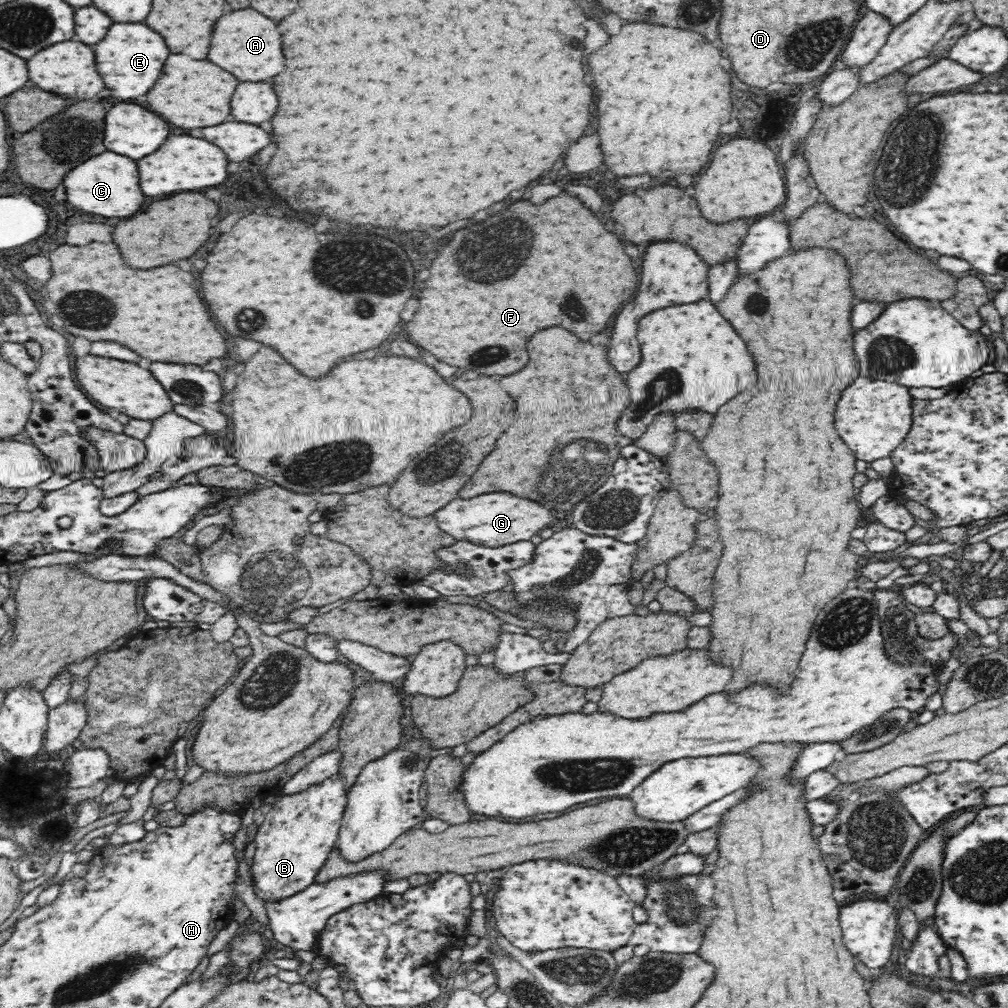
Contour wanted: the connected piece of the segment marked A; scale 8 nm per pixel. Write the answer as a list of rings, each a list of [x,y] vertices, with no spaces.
[[[252,8],[234,10],[228,16],[216,20],[212,30],[212,44],[208,50],[208,60],[218,64],[220,68],[234,74],[238,80],[248,82],[264,82],[266,78],[282,72],[282,42],[276,24],[258,14]]]

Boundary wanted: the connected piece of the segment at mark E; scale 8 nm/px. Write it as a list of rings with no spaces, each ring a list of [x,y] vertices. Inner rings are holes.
[[[112,24],[106,38],[94,46],[94,54],[98,74],[118,100],[134,100],[146,94],[162,74],[162,66],[168,56],[162,38],[142,24]]]

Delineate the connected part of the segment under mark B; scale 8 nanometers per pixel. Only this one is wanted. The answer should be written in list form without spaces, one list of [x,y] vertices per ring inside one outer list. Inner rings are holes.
[[[334,774],[332,778],[324,780],[322,784],[310,786],[310,790],[306,790],[306,792],[300,792],[300,794],[296,794],[296,796],[278,796],[272,810],[270,810],[268,814],[261,818],[260,826],[256,827],[256,832],[254,833],[256,851],[254,852],[254,856],[252,856],[252,864],[250,864],[249,872],[251,873],[251,878],[254,879],[254,888],[256,890],[256,896],[258,899],[264,900],[265,904],[270,904],[270,902],[280,902],[280,900],[290,898],[290,896],[298,894],[298,892],[302,892],[302,890],[306,890],[306,888],[308,888],[310,884],[316,883],[316,878],[320,873],[320,870],[322,870],[322,866],[326,864],[326,860],[328,860],[330,852],[334,850],[334,842],[336,842],[338,831],[343,819],[343,813],[347,804],[347,795],[348,794],[346,792],[346,789],[344,788],[343,780],[339,778],[338,774]]]

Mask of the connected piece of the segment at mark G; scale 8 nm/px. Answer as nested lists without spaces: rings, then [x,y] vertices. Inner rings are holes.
[[[502,492],[482,494],[470,500],[458,497],[436,512],[434,517],[442,533],[446,533],[455,542],[484,548],[500,548],[530,541],[546,527],[552,526],[554,521],[552,512],[548,512],[543,506]]]

